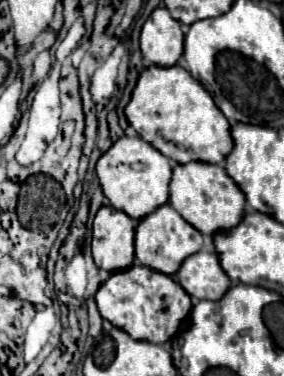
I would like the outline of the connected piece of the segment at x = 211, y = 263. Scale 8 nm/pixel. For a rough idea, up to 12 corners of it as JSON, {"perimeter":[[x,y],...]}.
{"perimeter":[[216,254],[188,256],[174,278],[194,300],[220,300],[232,284]]}

